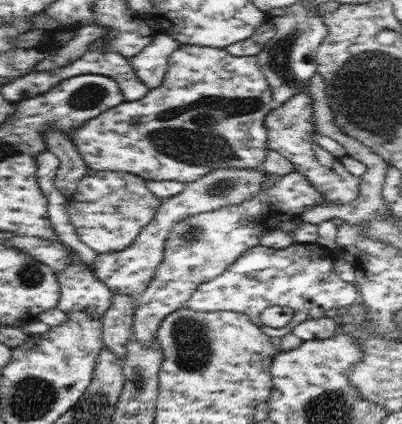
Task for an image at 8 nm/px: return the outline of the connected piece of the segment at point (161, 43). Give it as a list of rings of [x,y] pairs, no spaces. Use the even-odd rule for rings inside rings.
[[[160,31],[154,35],[149,46],[129,58],[129,64],[142,83],[155,89],[165,78],[169,57],[180,45],[171,35]]]

